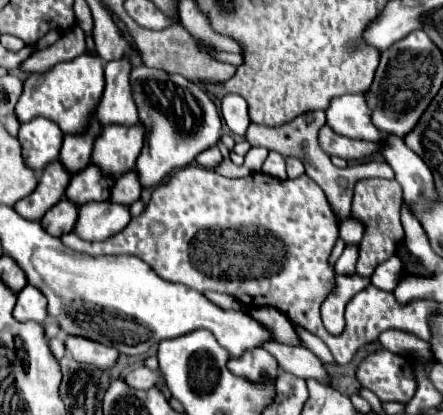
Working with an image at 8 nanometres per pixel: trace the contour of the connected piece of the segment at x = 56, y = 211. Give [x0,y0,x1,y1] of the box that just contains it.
[41,199,77,237]

